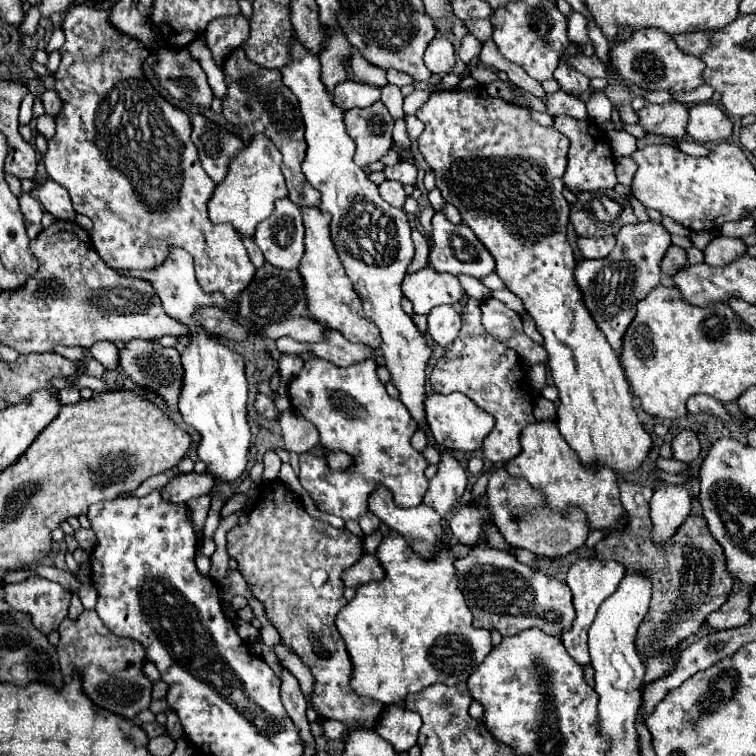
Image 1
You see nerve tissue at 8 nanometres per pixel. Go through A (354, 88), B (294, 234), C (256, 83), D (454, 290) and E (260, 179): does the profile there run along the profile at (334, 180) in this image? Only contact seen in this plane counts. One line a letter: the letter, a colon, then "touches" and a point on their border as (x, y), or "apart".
A: touches (336, 103)
B: apart
C: touches (304, 136)
D: touches (401, 284)
E: apart

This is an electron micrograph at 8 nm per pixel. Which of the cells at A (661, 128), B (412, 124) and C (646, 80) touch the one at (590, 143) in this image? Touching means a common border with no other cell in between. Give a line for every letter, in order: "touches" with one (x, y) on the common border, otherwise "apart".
A: apart
B: apart
C: apart

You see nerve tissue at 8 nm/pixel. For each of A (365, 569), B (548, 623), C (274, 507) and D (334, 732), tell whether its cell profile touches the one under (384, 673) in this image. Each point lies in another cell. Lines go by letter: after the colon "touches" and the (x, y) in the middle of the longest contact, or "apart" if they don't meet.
A: touches (377, 580)
B: touches (464, 598)
C: touches (351, 662)
D: apart

